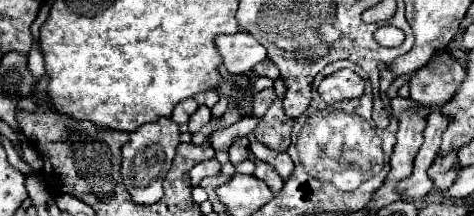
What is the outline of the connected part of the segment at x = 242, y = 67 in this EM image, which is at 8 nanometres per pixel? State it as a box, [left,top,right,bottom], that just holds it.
[216,31,266,75]

